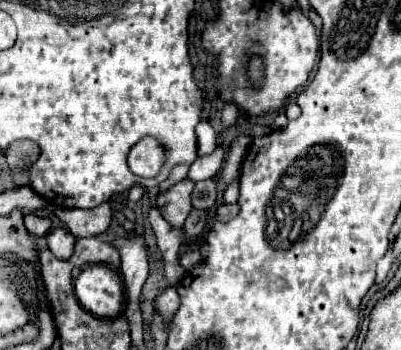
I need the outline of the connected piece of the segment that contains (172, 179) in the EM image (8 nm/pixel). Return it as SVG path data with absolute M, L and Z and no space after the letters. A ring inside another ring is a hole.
M181 164L171 170L169 177L160 184L160 190L167 190L170 186L186 178L189 165Z

